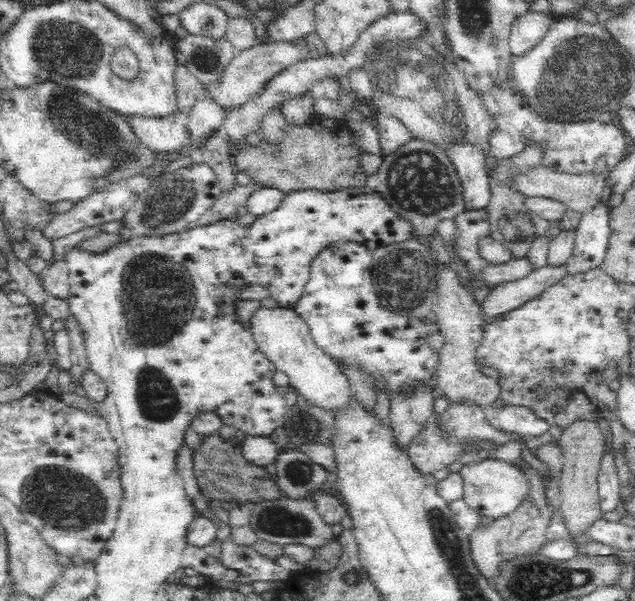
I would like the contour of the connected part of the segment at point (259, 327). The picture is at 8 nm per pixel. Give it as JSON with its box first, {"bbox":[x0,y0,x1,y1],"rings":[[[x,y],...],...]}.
{"bbox":[248,306,351,411],"rings":[[[262,306],[252,314],[248,323],[253,340],[256,342],[260,352],[264,353],[271,360],[277,370],[289,377],[289,384],[297,392],[303,394],[306,400],[319,404],[327,411],[340,408],[340,406],[344,406],[350,400],[351,391],[346,375],[339,368],[339,365],[334,362],[334,359],[316,345],[309,324],[303,318],[300,318],[300,315],[293,308],[284,308],[282,306],[264,308]]]}

